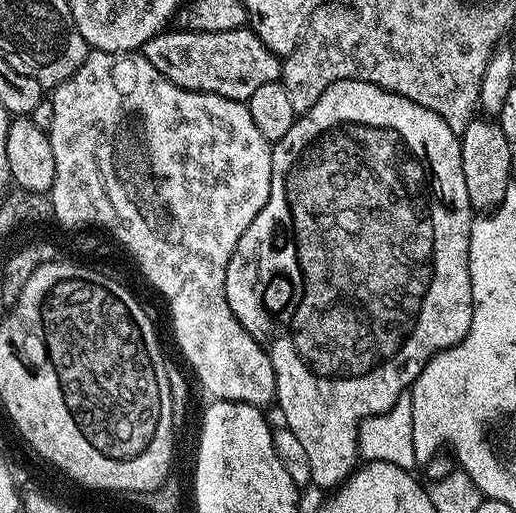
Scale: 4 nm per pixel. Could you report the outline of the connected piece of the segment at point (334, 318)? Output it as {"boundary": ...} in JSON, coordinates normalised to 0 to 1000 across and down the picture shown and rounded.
{"boundary":[[[655,158],[640,166],[626,179],[622,193],[614,193],[610,207],[593,224],[574,226],[568,248],[560,248],[560,257],[541,275],[531,277],[525,292],[525,370],[521,372],[521,388],[514,396],[514,404],[506,404],[498,427],[490,427],[490,435],[483,435],[483,442],[475,442],[475,458],[467,458],[467,466],[444,505],[444,520],[436,528],[436,575],[440,577],[444,598],[452,606],[452,614],[467,630],[467,637],[475,637],[475,645],[483,645],[483,653],[490,653],[490,661],[502,665],[504,673],[517,682],[521,700],[529,708],[529,723],[533,725],[533,782],[537,784],[537,791],[541,789],[543,801],[548,803],[547,827],[554,834],[564,836],[568,848],[576,848],[576,856],[583,856],[585,867],[597,875],[609,951],[614,949],[618,953],[634,953],[632,957],[647,957],[688,920],[700,899],[696,823],[707,819],[711,813],[731,811],[742,803],[750,803],[764,793],[764,788],[769,786],[771,772],[779,764],[795,760],[797,749],[808,739],[808,731],[816,731],[816,723],[835,706],[835,700],[845,696],[855,682],[878,676],[890,665],[897,665],[909,645],[913,624],[917,622],[917,567],[913,565],[913,538],[909,536],[909,458],[913,456],[917,409],[909,396],[909,372],[901,372],[901,333],[893,318],[891,273],[891,261],[880,259],[870,248],[870,240],[862,240],[862,232],[855,232],[855,224],[847,224],[839,216],[831,216],[824,209],[816,209],[808,201],[785,193],[777,185],[746,177],[723,162],[707,162],[705,158]]]}

